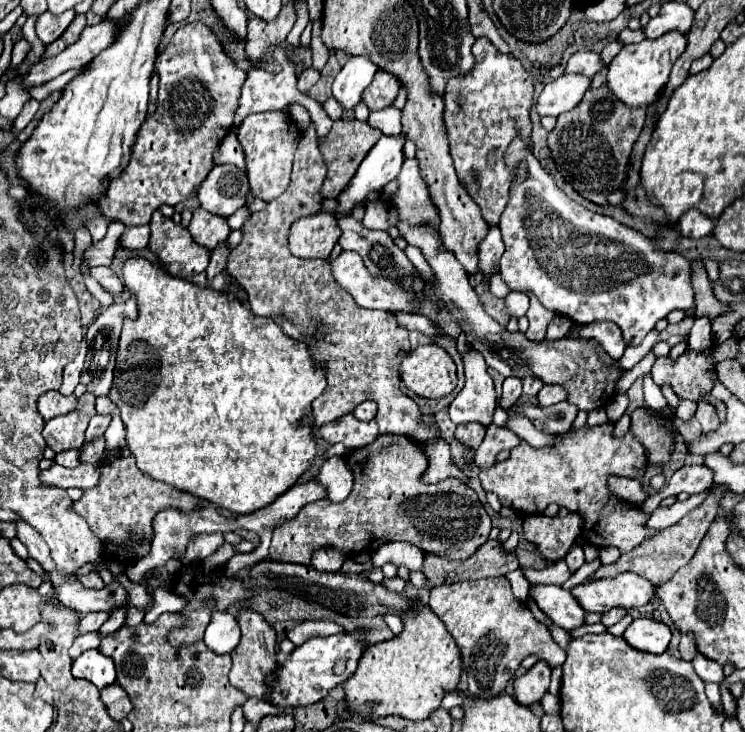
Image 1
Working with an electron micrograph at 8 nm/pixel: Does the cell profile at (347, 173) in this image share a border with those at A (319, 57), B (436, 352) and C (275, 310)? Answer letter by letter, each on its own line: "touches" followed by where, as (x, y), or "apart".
A: apart
B: apart
C: touches (326, 168)

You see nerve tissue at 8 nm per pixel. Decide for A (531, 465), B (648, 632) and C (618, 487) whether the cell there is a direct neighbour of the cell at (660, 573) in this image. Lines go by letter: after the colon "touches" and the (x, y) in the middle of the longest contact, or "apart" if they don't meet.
A: touches (640, 544)
B: apart
C: apart

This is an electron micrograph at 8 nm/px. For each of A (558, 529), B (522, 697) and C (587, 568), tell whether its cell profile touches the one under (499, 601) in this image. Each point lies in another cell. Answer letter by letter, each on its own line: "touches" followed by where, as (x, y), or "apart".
A: apart
B: touches (546, 663)
C: apart

